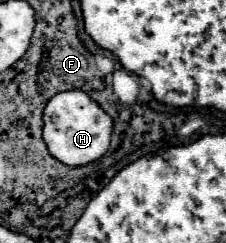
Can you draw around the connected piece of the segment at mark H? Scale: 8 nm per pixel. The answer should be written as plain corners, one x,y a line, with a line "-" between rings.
80,89
56,93
44,109
44,141
50,155
64,165
78,167
100,159
110,147
112,127
112,117
98,105
98,101
94,101
92,97
88,97
88,93

